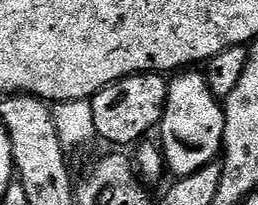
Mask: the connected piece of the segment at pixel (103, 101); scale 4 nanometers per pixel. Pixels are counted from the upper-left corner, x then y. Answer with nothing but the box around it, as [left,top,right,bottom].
[90,72,169,146]

